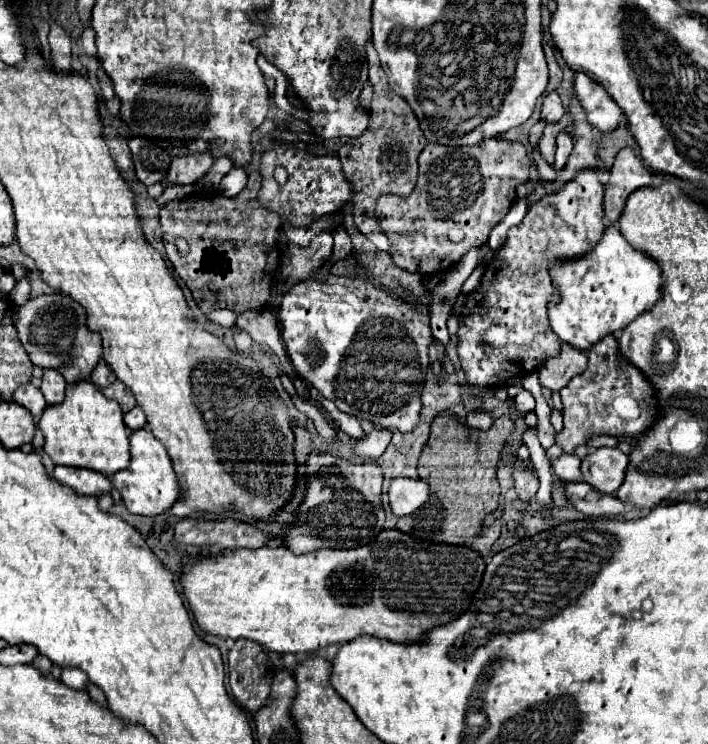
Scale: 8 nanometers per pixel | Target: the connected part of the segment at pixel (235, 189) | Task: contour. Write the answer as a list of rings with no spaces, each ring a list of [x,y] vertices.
[[[231,168],[222,178],[219,184],[219,191],[225,197],[237,195],[246,186],[248,175],[243,168]]]

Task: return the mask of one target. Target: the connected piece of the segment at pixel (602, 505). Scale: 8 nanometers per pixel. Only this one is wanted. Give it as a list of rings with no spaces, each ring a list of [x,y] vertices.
[[[559,482],[563,496],[571,502],[579,512],[587,516],[617,516],[625,510],[625,504],[619,502],[611,494],[601,494],[587,482]]]

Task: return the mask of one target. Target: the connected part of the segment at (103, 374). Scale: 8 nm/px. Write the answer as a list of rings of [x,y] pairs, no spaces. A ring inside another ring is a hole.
[[[103,360],[97,364],[97,368],[93,370],[93,374],[91,374],[91,382],[93,384],[97,384],[99,388],[105,388],[105,386],[109,386],[111,382],[115,382],[117,378],[113,376],[113,370],[109,368],[109,364],[105,364]]]

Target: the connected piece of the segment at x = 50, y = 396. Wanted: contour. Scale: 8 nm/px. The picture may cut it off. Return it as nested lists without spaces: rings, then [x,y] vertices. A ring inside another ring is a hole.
[[[45,370],[43,372],[43,384],[41,384],[41,392],[47,400],[47,404],[59,404],[65,398],[65,378],[61,378],[61,372],[57,370]]]

